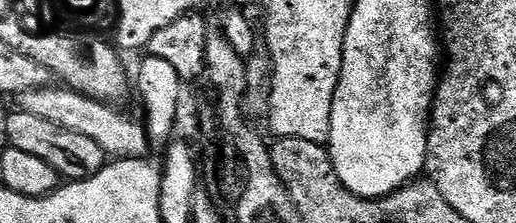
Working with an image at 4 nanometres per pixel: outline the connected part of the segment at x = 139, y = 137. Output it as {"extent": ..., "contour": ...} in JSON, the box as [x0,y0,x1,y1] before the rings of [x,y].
{"extent":[19,85,150,159],"contour":[[[50,85],[23,92],[19,96],[20,110],[35,113],[35,117],[55,121],[55,125],[63,125],[63,129],[71,129],[83,137],[88,137],[91,141],[95,141],[95,145],[99,145],[99,149],[105,151],[106,156],[117,159],[139,159],[150,154],[149,133],[140,122],[137,124],[135,120],[128,119],[121,112],[115,111],[115,107],[108,103],[100,103],[98,99],[81,95],[78,91],[56,86]]]}

